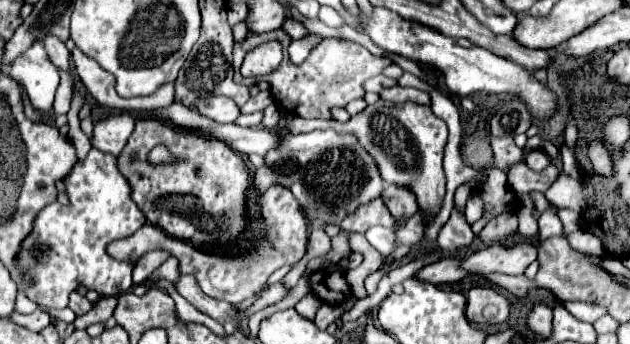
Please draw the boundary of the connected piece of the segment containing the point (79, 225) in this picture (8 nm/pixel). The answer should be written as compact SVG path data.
M89 150L87 158L81 162L81 166L73 166L71 174L65 178L65 186L67 186L67 196L69 196L71 204L62 205L55 201L49 206L45 206L39 212L39 216L35 218L35 228L33 228L31 236L27 236L27 240L23 242L23 248L19 252L19 266L27 272L29 278L35 280L35 284L27 290L27 298L31 298L39 306L47 306L47 308L65 308L69 294L79 284L89 290L97 290L103 296L119 296L119 294L127 292L133 286L133 282L131 282L133 266L111 258L105 252L105 246L113 240L131 236L147 222L147 220L143 220L143 214L139 212L137 204L129 196L131 188L129 188L127 180L119 174L115 156L111 156L107 152Z

